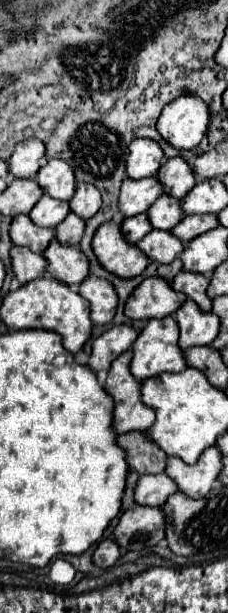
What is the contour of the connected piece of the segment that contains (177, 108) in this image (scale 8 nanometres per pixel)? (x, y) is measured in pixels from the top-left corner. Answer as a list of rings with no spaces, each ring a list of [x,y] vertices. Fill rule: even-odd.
[[[183,95],[161,111],[157,131],[171,147],[179,151],[189,151],[203,139],[207,123],[209,123],[207,105],[199,97]]]

